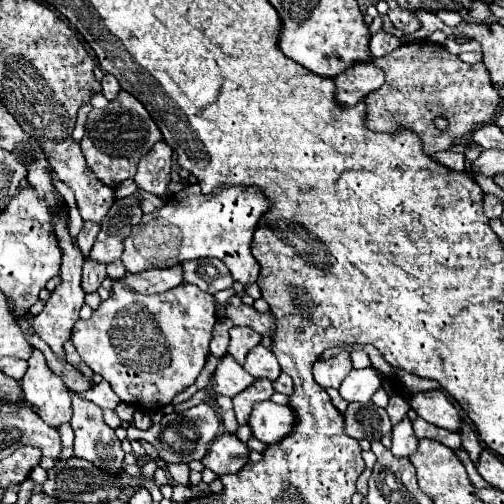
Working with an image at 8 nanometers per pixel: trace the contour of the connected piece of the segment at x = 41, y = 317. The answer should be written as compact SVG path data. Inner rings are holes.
M62 218L54 220L54 234L58 236L58 242L60 242L60 248L62 248L62 268L60 268L62 284L52 292L52 296L48 298L44 310L38 316L34 316L32 328L52 348L52 352L58 358L64 358L64 348L62 346L64 346L66 340L70 340L74 322L78 320L78 312L80 312L80 308L84 304L84 290L80 288L80 276L82 276L84 256L80 254L78 246L72 242L72 238L68 234L68 222L66 220L62 220Z

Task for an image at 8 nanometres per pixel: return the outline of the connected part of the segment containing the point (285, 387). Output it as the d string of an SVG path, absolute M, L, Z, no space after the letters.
M282 372L282 374L280 374L280 378L278 378L278 380L274 380L272 384L274 384L274 390L276 390L276 392L288 394L288 396L294 392L294 384L292 384L292 378L290 378L288 374L284 374L284 372Z

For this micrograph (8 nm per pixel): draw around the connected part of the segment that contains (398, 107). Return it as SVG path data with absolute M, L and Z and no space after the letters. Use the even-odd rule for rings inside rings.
M428 40L402 44L390 54L376 58L374 64L384 70L386 82L366 98L368 128L376 132L396 132L400 126L410 128L422 138L424 152L428 154L448 150L458 136L472 132L480 124L492 122L502 102L484 64L466 64L444 46ZM434 116L446 116L450 126L438 130L432 124Z

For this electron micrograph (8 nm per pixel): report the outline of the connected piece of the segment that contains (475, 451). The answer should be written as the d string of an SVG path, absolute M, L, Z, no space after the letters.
M464 422L464 424L462 424L460 438L462 438L462 446L466 448L466 452L470 454L470 460L472 460L472 462L474 462L474 466L476 466L476 464L478 464L478 460L480 460L480 452L482 452L484 448L482 448L482 444L480 444L480 440L478 440L476 432L472 430L472 426L470 426L468 422Z

